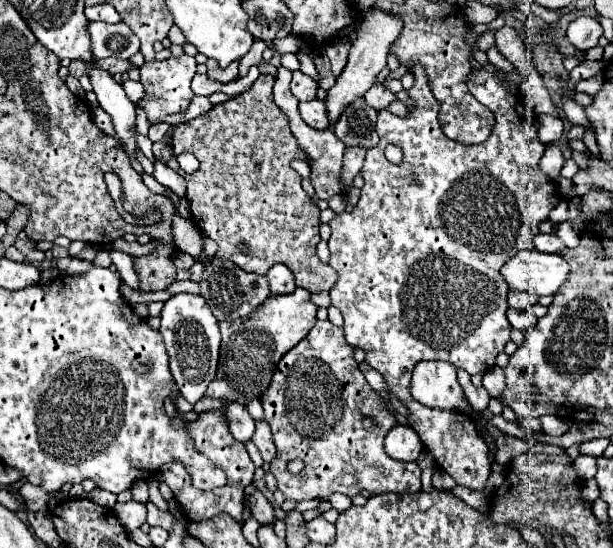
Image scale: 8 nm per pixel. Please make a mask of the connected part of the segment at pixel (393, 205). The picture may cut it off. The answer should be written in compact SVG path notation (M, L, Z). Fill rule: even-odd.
M416 65L412 75L416 77L416 83L408 91L408 97L416 103L414 111L406 117L398 117L386 109L378 113L376 133L380 135L380 143L366 153L360 201L352 213L340 213L330 223L330 267L338 273L338 281L330 289L330 299L332 305L342 311L346 341L352 347L366 351L366 361L386 377L390 391L410 409L408 421L414 431L418 431L422 443L434 453L438 467L452 475L458 485L482 491L490 475L488 447L476 433L474 421L466 413L430 409L414 401L408 391L412 369L414 363L428 359L450 361L472 375L494 367L494 359L504 351L512 331L506 319L508 285L500 275L500 267L518 251L534 249L538 223L548 219L550 209L560 201L560 193L552 185L552 179L538 169L546 145L538 139L538 131L532 125L528 129L528 116L522 117L516 87L524 79L518 71L500 71L510 87L504 87L496 79L492 65L472 71L472 95L496 115L490 137L480 145L464 145L444 135L438 123L440 107L430 93L426 73ZM386 145L398 145L404 151L400 165L386 159ZM412 175L418 177L418 183Z

